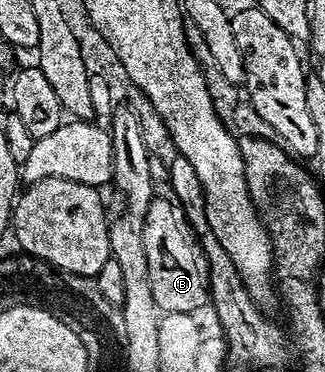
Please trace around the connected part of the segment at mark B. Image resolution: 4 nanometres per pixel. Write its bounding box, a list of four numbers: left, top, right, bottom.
[144,197,210,314]

